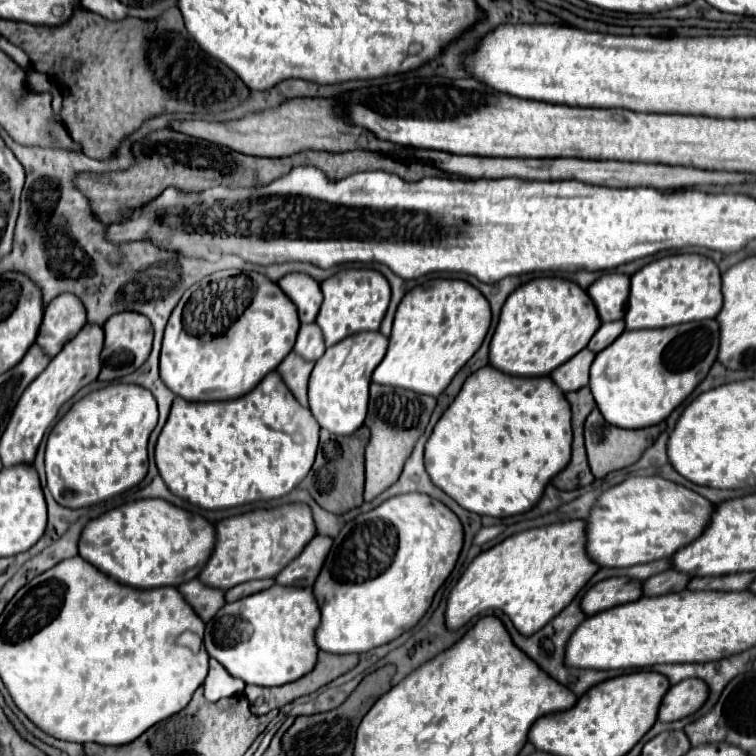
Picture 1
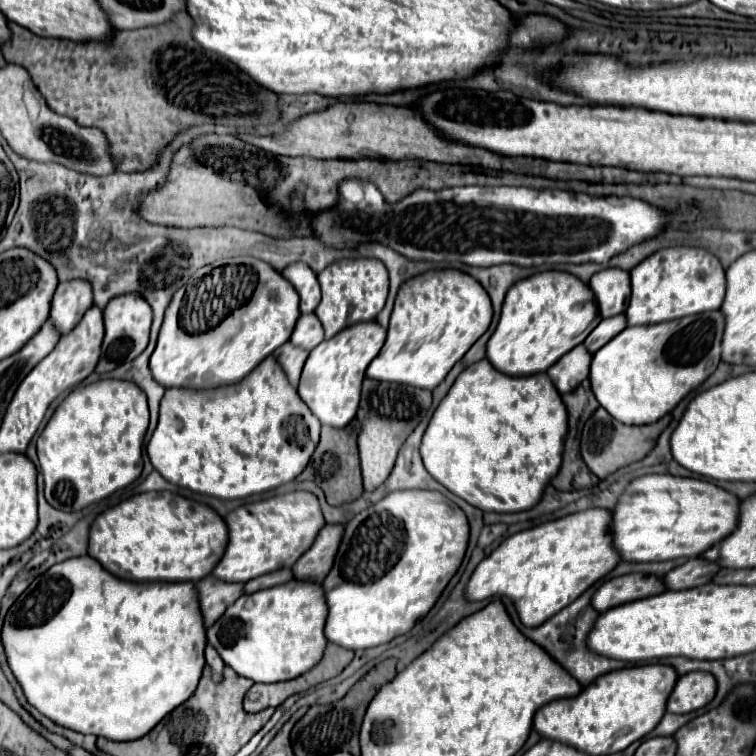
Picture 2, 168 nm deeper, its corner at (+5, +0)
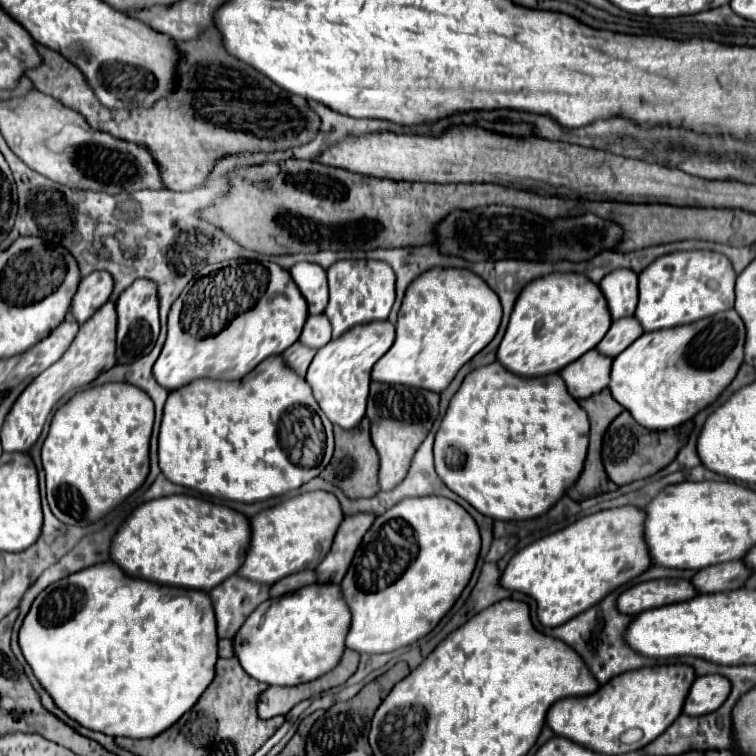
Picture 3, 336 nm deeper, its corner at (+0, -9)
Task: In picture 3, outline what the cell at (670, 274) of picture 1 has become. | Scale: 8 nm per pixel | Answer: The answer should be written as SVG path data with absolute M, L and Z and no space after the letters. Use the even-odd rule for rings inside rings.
M709 250L665 254L639 274L639 304L635 318L643 326L643 332L691 324L717 312L731 310L735 302L733 288L735 272L723 254Z

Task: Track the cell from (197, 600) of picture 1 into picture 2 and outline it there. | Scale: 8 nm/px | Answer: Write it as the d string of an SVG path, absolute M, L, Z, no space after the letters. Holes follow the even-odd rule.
M212 575L200 579L196 583L196 589L200 595L200 607L206 627L212 627L214 621L218 621L224 615L224 611L244 593L244 585L226 583Z

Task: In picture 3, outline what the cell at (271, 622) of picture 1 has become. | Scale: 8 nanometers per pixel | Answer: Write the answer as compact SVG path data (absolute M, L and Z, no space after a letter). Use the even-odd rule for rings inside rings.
M309 584L293 594L275 600L269 598L261 606L257 606L233 636L233 652L235 658L241 662L241 668L251 678L257 678L259 682L265 682L269 686L297 686L303 682L317 680L319 676L327 674L333 666L337 666L345 650L345 634L349 622L351 622L351 614L341 596L339 586Z

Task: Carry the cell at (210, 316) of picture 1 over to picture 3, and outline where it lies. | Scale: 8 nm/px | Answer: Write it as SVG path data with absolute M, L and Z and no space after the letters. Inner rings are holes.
M227 260L207 266L171 306L167 340L153 376L167 390L199 378L241 380L259 362L295 344L305 320L305 298L289 272L275 262Z

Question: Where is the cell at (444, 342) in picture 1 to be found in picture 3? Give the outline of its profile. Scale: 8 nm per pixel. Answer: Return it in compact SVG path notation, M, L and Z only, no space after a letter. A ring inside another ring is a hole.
M459 268L427 270L409 284L399 310L397 338L389 352L373 366L371 378L443 392L459 368L493 340L499 324L499 298L483 278Z

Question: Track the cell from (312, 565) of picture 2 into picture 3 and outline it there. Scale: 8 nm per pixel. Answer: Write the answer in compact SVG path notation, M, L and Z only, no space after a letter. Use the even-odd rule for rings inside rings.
M355 514L341 522L329 554L321 560L321 564L315 570L319 584L339 584L343 580L353 560L353 554L361 544L361 538L365 536L365 530L369 530L373 520L373 514Z

